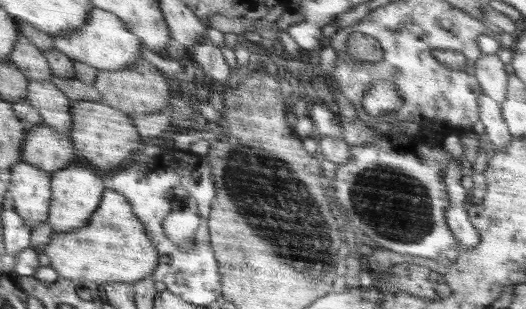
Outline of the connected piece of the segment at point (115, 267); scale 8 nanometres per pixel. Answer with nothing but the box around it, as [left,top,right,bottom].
[39,190,159,286]

